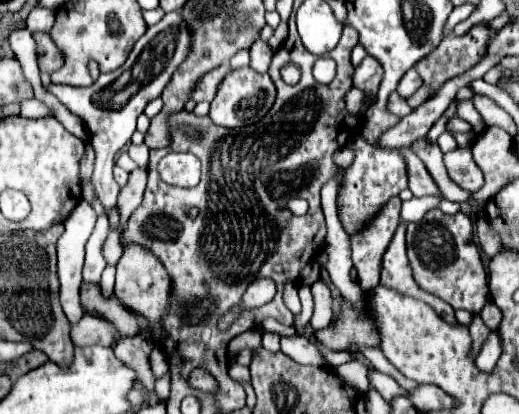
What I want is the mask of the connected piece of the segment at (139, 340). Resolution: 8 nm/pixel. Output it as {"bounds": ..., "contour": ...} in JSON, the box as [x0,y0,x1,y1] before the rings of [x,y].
{"bounds":[114,335,154,395],"contour":[[[136,335],[132,339],[120,339],[118,345],[114,347],[114,355],[126,363],[130,369],[136,371],[138,381],[144,385],[148,395],[154,393],[154,375],[150,369],[150,351],[152,351],[152,341],[146,335]]]}

